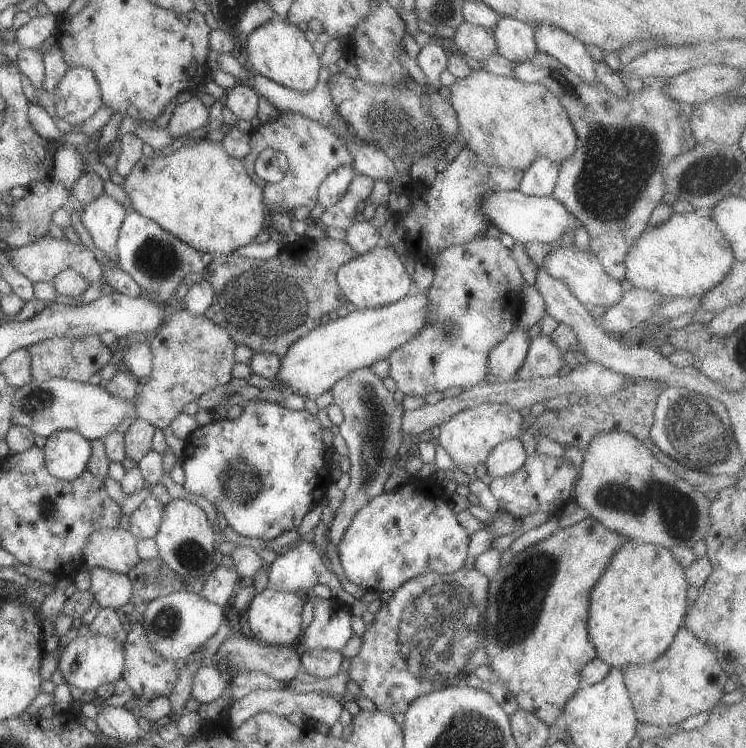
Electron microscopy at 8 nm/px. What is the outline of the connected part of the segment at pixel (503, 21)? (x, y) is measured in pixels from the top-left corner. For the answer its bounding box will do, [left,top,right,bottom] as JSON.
[494,17,536,61]

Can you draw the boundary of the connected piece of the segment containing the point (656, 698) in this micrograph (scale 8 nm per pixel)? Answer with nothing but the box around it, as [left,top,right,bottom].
[621,624,727,732]

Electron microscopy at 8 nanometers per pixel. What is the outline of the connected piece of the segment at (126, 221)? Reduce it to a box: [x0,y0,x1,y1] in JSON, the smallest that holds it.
[116,211,213,304]

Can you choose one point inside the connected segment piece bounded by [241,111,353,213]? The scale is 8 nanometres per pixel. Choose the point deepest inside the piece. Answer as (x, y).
(313, 150)

